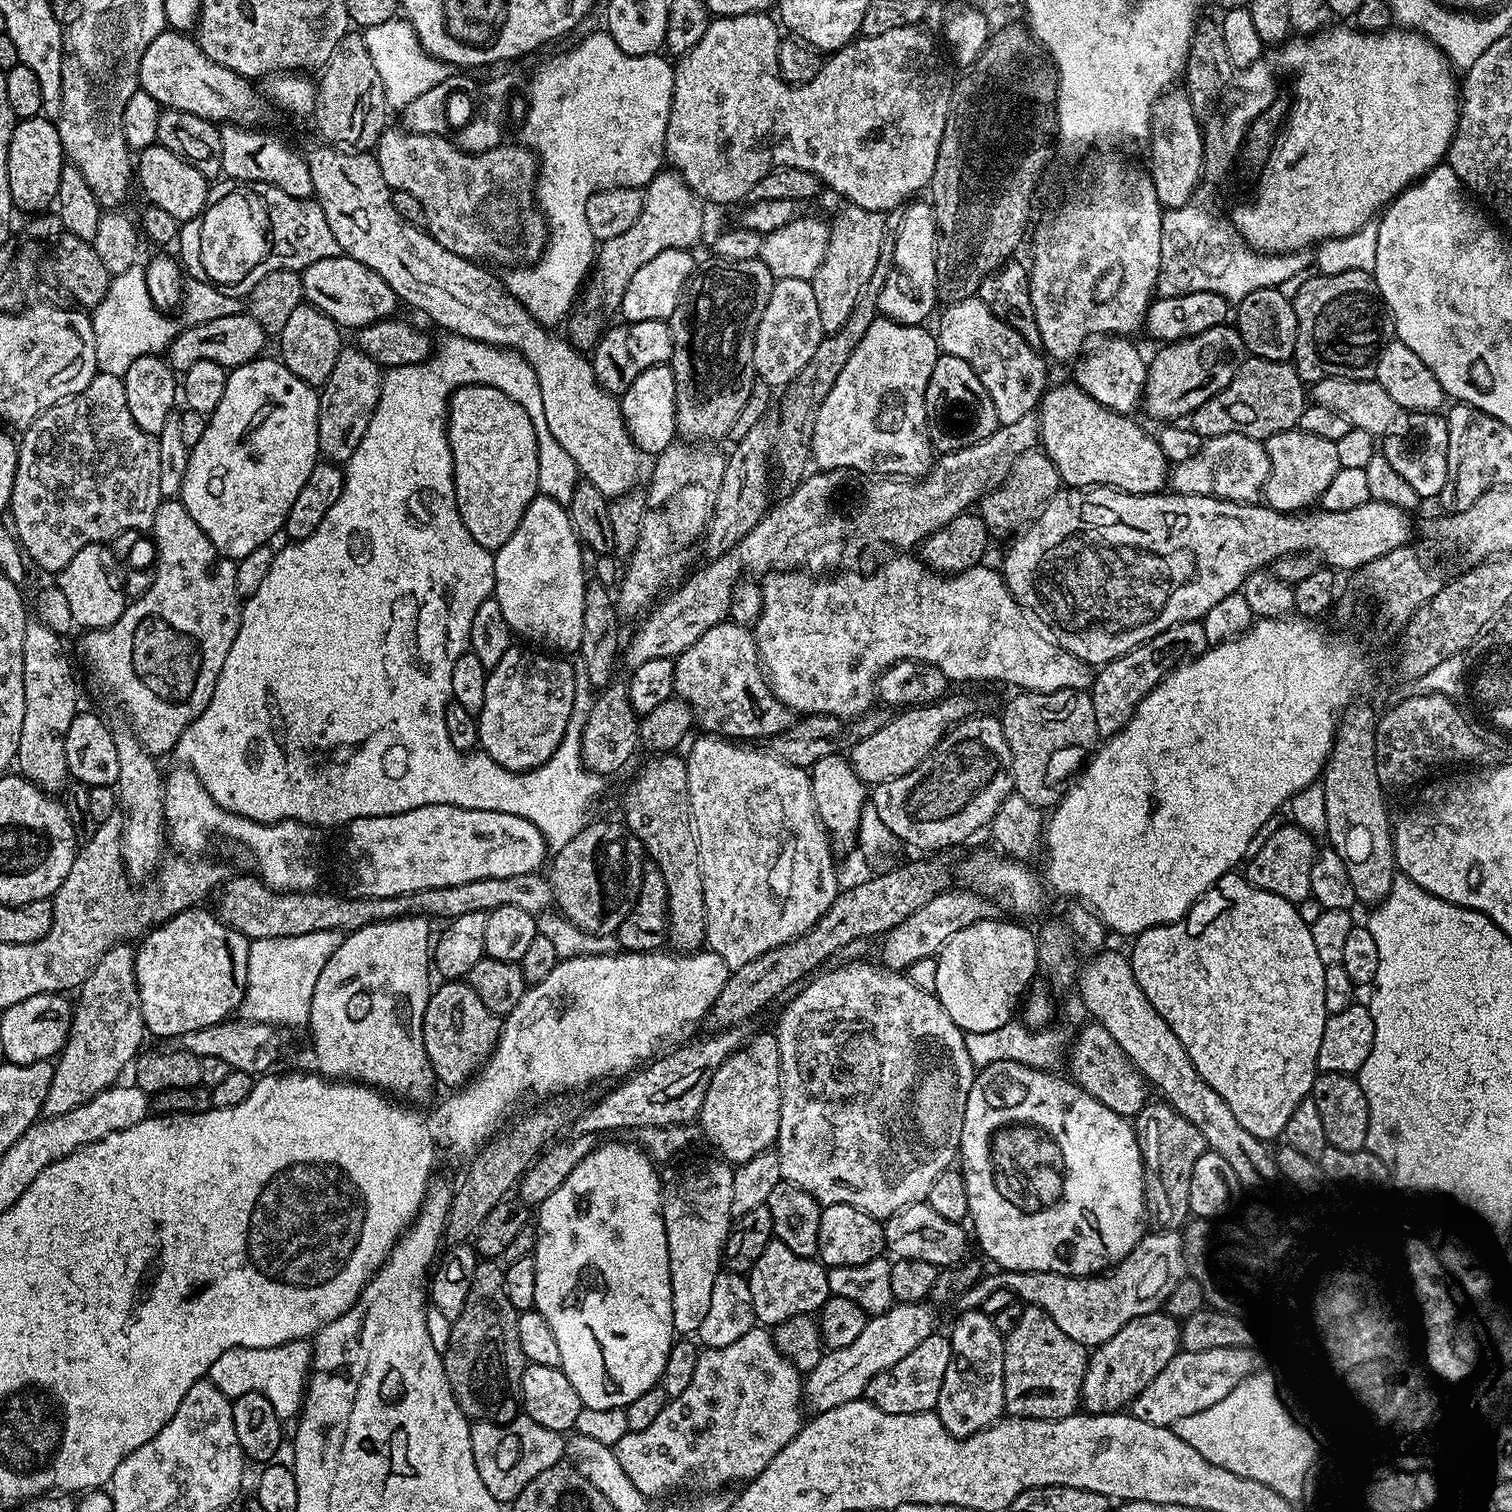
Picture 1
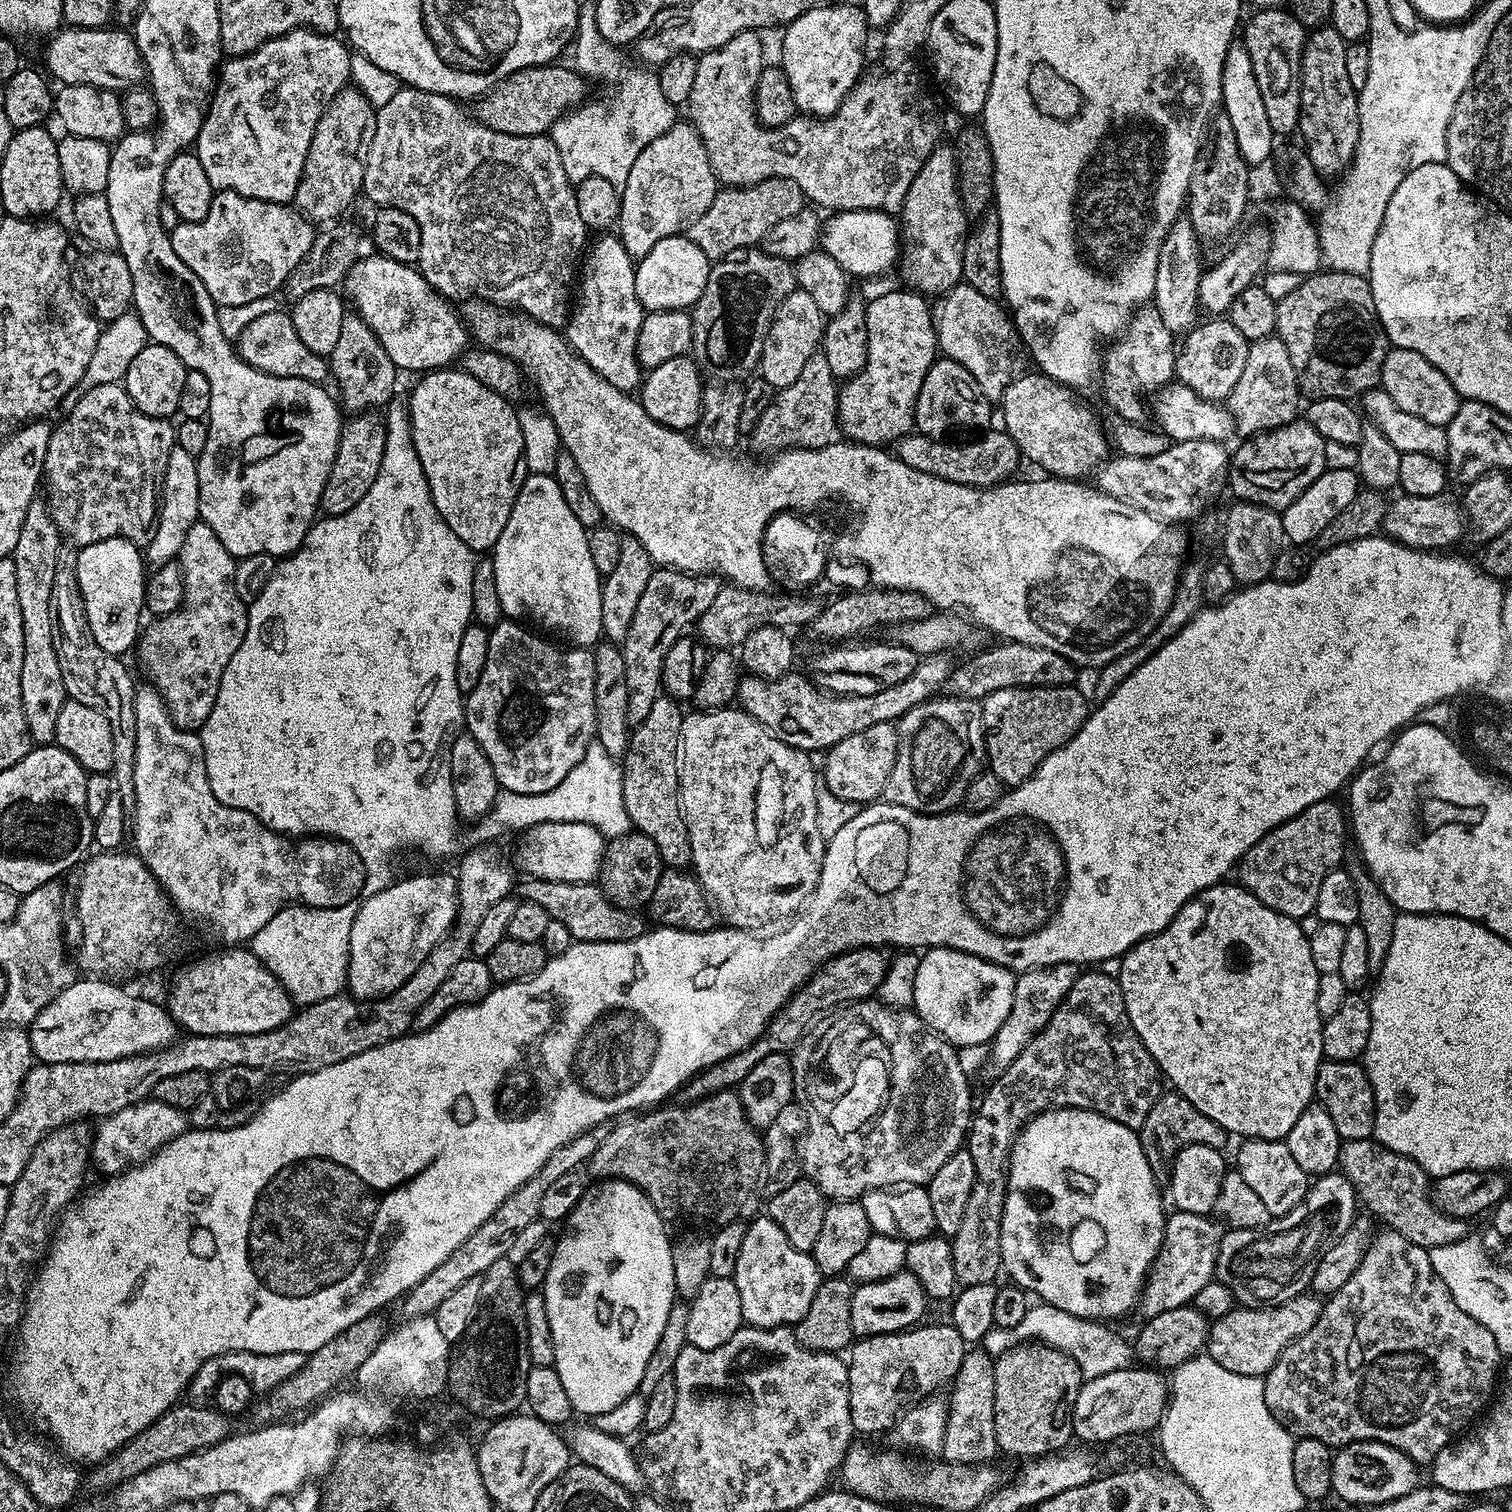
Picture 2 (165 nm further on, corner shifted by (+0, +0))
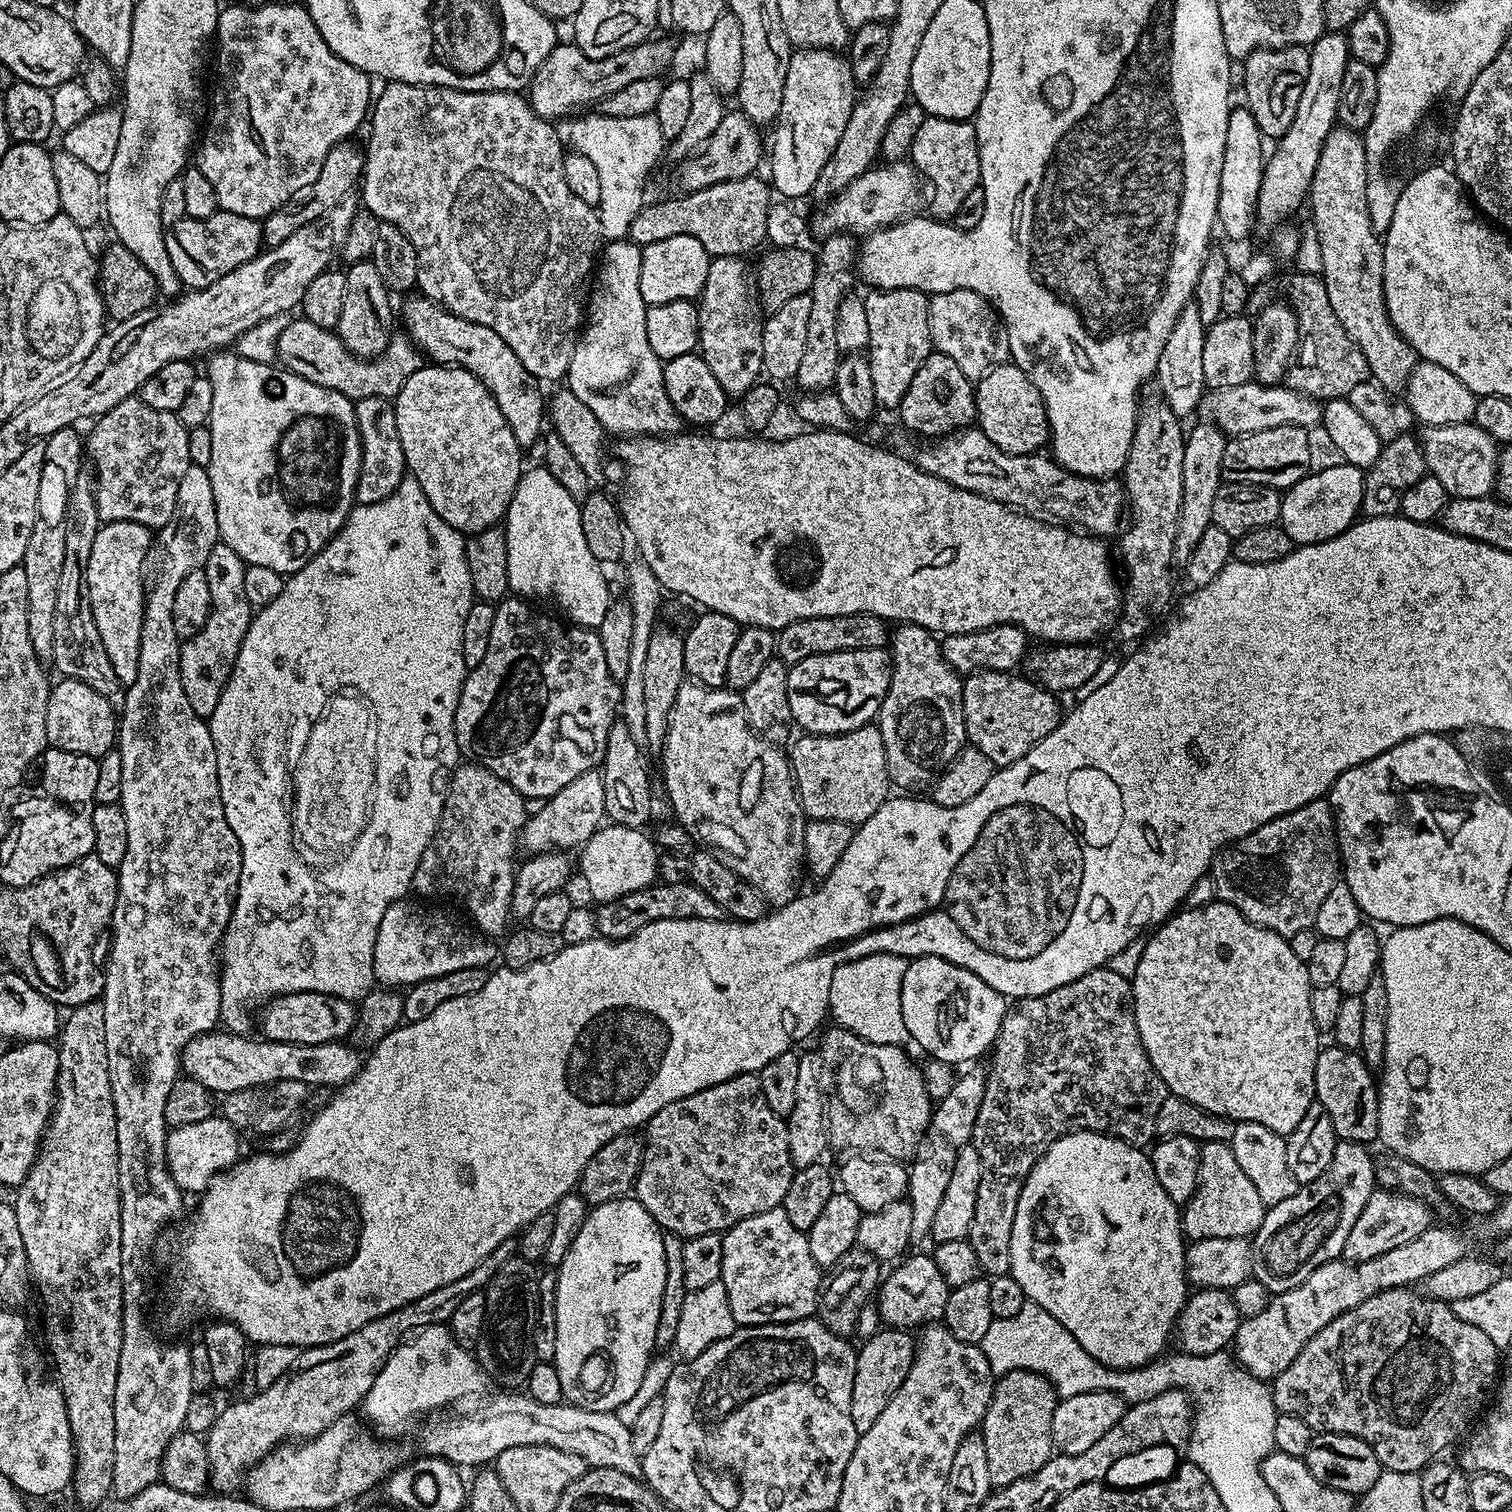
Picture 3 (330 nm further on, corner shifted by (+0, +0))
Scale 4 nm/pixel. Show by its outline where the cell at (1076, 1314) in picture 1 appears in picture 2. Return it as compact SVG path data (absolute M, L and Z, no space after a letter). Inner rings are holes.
M1173 1211L1165 1219L1164 1241L1144 1280L1144 1290L1140 1293L1138 1312L1141 1312L1141 1317L1157 1316L1166 1310L1191 1305L1198 1290L1214 1280L1222 1232L1210 1221L1208 1216L1178 1211Z

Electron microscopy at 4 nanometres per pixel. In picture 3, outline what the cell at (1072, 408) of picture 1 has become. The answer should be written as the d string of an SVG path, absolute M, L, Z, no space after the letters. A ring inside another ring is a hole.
M1007 363L994 366L981 380L975 381L976 418L980 432L1006 454L1030 456L1049 443L1048 412L1044 409L1038 386L1030 382L1027 372L1019 364Z

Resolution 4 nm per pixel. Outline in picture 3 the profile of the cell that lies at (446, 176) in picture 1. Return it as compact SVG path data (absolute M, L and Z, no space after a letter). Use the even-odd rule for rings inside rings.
M394 80L385 83L382 94L375 97L374 103L370 108L370 125L372 129L368 132L368 148L366 144L366 151L364 152L364 175L362 177L362 189L364 188L364 204L363 207L367 211L372 212L378 217L380 221L385 224L393 224L398 226L398 230L402 230L402 234L406 234L406 238L410 238L410 242L414 242L414 250L418 254L418 278L416 283L419 291L423 293L427 299L431 300L433 304L439 304L440 307L445 308L448 312L452 312L458 318L466 318L470 322L474 322L478 326L488 326L494 330L514 350L514 354L518 356L519 362L522 366L530 372L532 376L540 382L545 380L560 380L563 381L568 374L568 367L570 366L570 358L576 349L576 341L578 333L582 328L582 321L586 316L586 284L584 288L584 279L591 277L594 272L594 265L598 260L598 253L602 248L602 237L600 235L600 216L597 209L585 204L582 200L575 196L574 192L567 186L566 174L564 173L564 157L566 155L565 145L562 143L562 136L556 133L557 125L553 121L545 120L544 117L537 115L533 111L531 104L523 95L515 94L513 92L459 92L457 88L437 88L435 86L425 86L423 84L407 84L401 80Z

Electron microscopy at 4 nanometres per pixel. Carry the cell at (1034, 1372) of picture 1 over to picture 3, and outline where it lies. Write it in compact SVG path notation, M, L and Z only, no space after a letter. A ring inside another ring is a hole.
M1015 1368L997 1379L982 1425L993 1489L1005 1488L1018 1478L1034 1474L1052 1459L1052 1423L1057 1403L1056 1387L1042 1374Z

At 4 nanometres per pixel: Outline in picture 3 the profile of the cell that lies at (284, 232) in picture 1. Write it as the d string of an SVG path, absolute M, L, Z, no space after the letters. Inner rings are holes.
M217 210L205 220L179 220L171 225L170 230L165 231L164 241L166 254L170 254L170 262L174 262L174 270L181 285L188 290L199 290L260 255L262 224L242 214Z

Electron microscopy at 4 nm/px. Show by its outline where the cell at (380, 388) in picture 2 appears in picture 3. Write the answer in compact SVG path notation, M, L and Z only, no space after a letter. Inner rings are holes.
M371 258L348 264L344 277L346 294L342 301L342 318L338 318L334 331L346 346L346 350L350 350L354 356L378 357L382 350L386 350L390 333L393 331L392 304L388 301L389 290L382 282L382 277L378 275Z

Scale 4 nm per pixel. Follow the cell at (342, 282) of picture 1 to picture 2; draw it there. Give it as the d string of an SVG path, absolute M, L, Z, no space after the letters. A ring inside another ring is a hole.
M373 254L348 271L342 288L356 315L378 334L378 342L401 373L447 369L451 365L448 363L459 361L469 347L470 333L461 313L429 286L419 267Z

